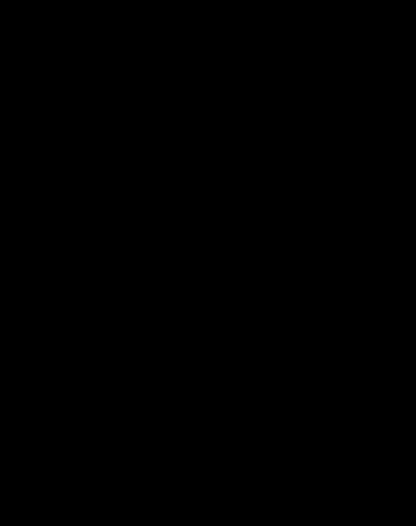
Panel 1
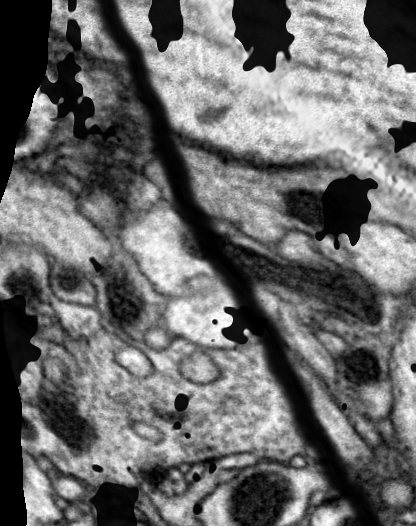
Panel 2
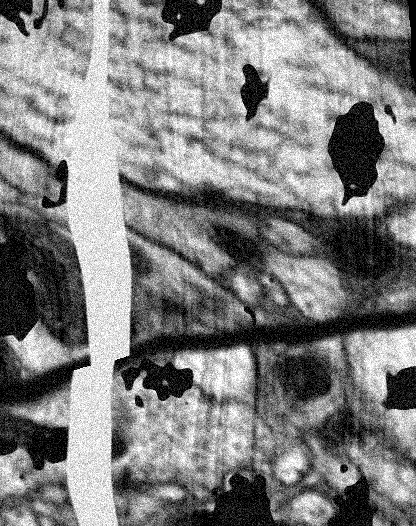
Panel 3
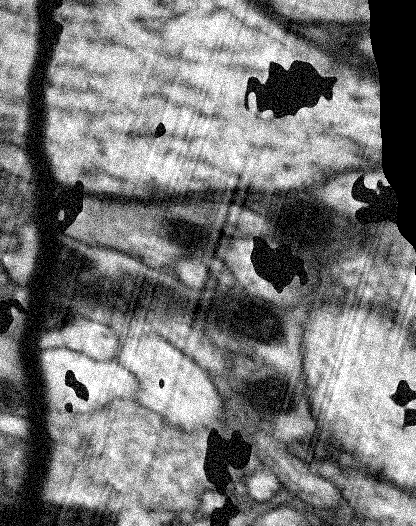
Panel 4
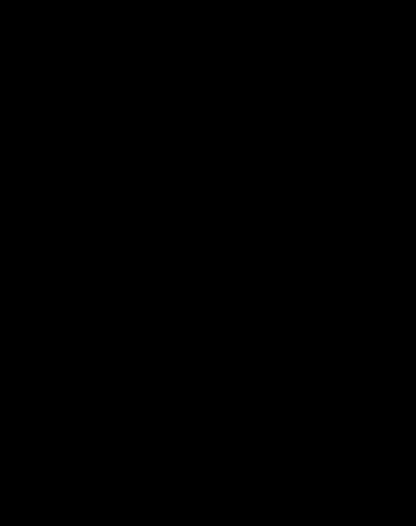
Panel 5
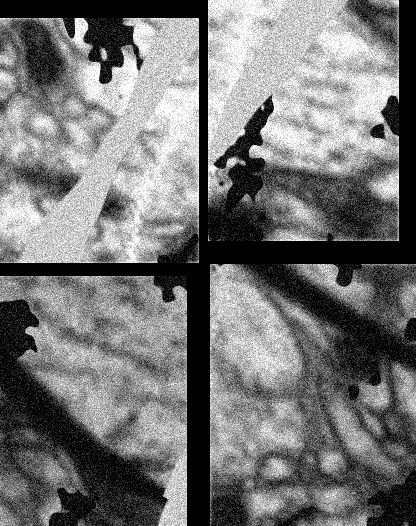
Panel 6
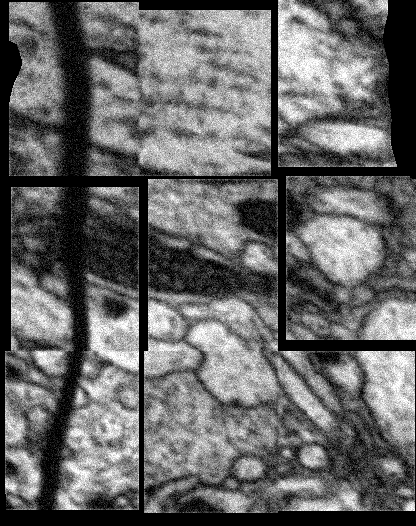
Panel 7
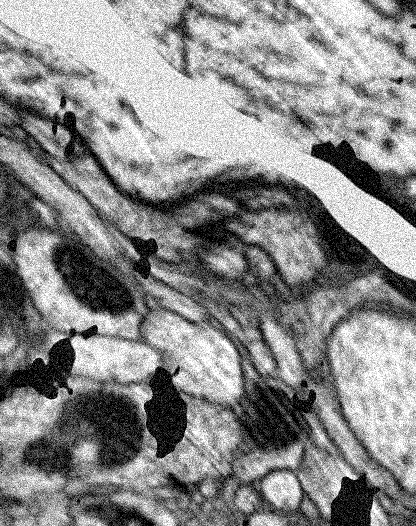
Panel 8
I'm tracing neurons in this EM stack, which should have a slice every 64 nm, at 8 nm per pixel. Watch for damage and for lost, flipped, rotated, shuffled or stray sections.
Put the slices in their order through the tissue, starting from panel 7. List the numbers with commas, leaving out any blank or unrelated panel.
7, 2, 6, 4, 3, 8

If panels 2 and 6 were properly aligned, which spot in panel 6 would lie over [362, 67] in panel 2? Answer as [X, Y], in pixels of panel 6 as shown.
[324, 95]

